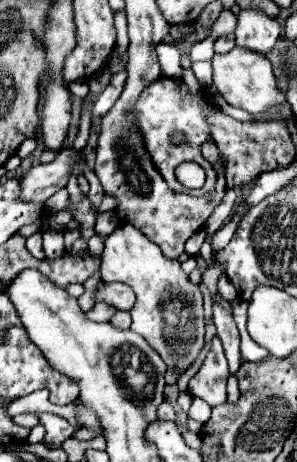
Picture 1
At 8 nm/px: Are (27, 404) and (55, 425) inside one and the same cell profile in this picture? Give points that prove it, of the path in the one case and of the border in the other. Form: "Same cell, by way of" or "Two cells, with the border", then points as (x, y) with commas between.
Two cells, with the border (37, 414), (47, 412), (63, 416), (75, 429)

